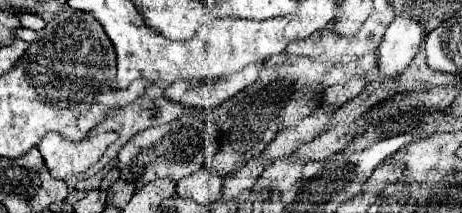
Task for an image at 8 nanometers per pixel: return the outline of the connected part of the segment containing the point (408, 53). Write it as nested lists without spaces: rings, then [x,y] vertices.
[[[409,16],[395,18],[385,30],[383,42],[379,44],[379,74],[385,78],[403,74],[419,52],[419,44],[423,38],[425,30],[419,22],[409,20]]]

